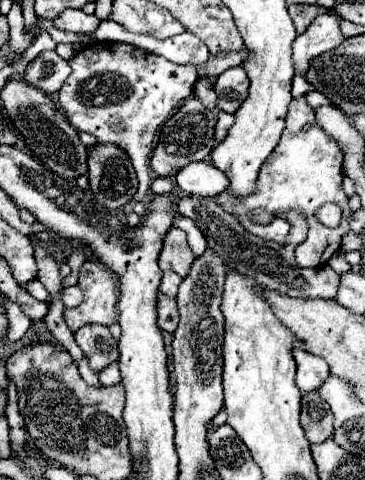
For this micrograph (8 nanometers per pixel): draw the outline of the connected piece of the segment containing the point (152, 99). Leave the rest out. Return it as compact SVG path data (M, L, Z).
M113 41L79 49L69 65L73 75L59 89L59 103L75 129L95 135L99 143L115 143L131 157L139 179L135 197L123 207L123 213L131 213L133 205L145 197L151 185L149 159L155 147L155 133L169 119L177 103L191 95L199 73L191 65L177 65L139 47Z

